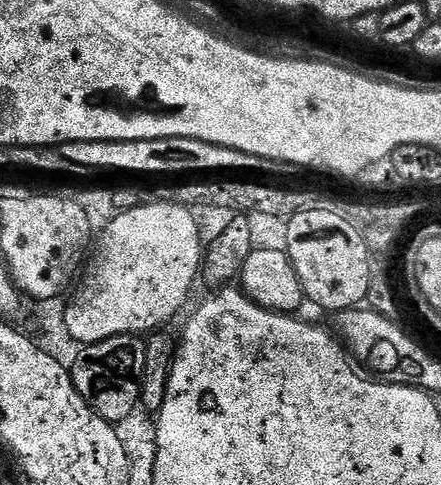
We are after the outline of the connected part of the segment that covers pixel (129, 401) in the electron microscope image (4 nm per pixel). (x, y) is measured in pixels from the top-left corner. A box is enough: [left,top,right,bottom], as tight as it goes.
[69,335,146,424]

